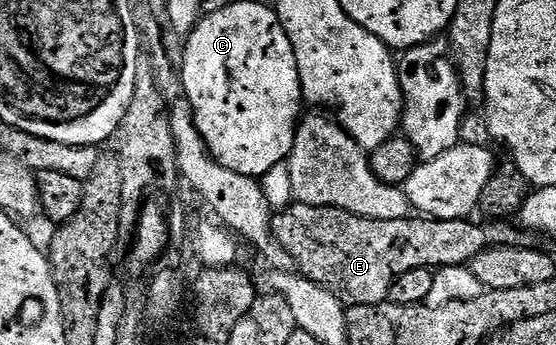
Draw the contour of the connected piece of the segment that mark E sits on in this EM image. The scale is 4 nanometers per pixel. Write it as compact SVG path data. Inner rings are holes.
M293 202L273 214L272 231L276 240L302 264L303 274L336 295L343 304L377 307L387 300L394 281L402 273L410 273L410 269L462 267L490 247L533 246L533 236L511 222L488 221L485 227L472 222L471 218L427 217L378 221L342 209Z

